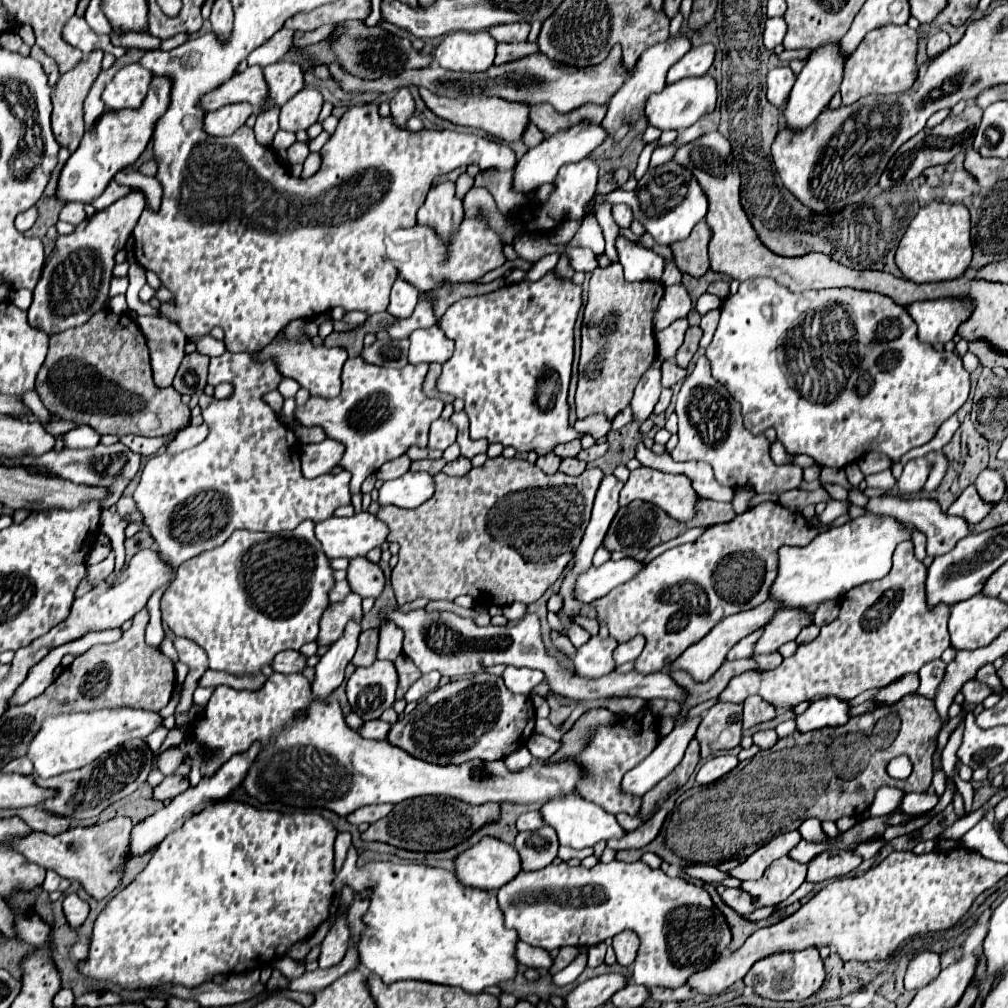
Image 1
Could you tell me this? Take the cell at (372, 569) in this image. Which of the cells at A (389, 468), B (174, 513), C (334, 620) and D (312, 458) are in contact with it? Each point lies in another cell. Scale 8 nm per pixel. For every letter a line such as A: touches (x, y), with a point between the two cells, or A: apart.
A: apart
B: apart
C: touches (357, 594)
D: apart

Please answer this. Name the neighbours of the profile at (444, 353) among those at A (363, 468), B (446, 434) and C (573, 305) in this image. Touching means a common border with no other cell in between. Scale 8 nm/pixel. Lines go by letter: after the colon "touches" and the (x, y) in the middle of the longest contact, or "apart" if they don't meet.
A: touches (418, 363)
B: apart
C: touches (449, 339)

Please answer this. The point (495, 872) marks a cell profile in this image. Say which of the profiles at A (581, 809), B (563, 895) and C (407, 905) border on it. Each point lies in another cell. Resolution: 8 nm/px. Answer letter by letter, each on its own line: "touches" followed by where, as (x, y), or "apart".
A: apart
B: touches (510, 880)
C: touches (472, 886)

